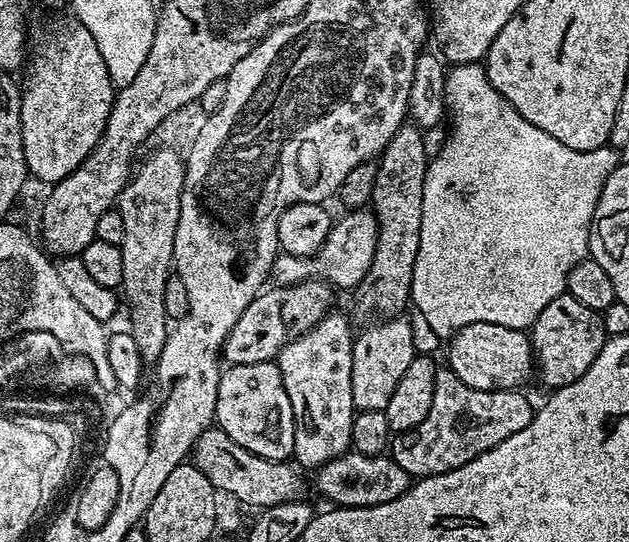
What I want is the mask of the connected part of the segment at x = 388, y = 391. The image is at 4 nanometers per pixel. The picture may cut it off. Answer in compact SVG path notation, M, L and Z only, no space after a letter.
M380 318L353 339L353 405L356 412L386 411L397 381L417 358L410 318Z

